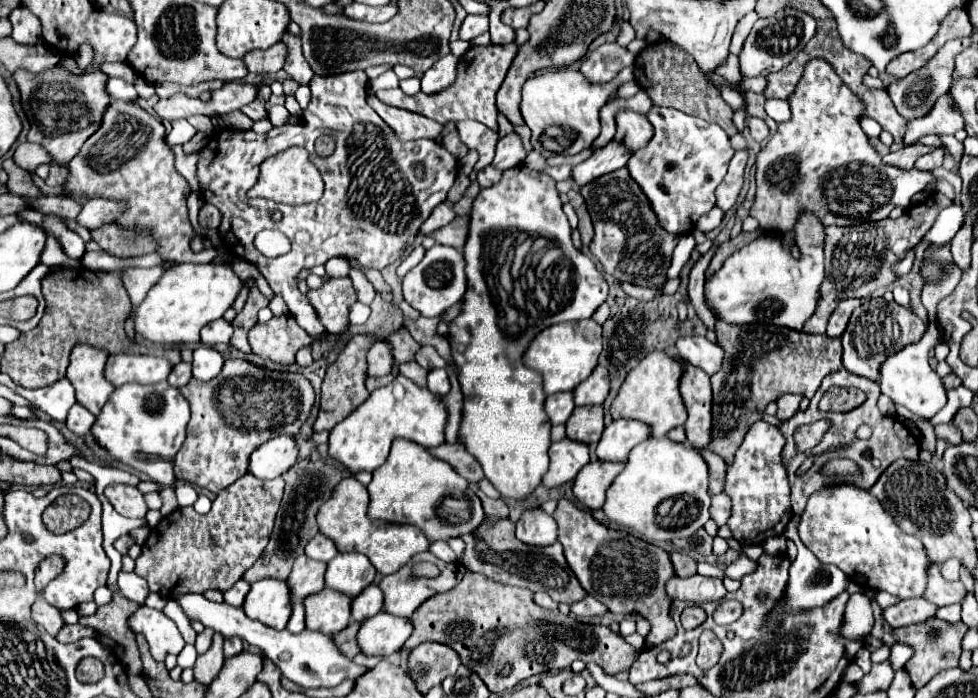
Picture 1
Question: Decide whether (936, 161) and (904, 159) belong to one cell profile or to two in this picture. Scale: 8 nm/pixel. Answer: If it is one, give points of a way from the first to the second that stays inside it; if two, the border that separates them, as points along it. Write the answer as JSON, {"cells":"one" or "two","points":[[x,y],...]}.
{"cells":"two","points":[[915,168],[915,162],[922,155],[925,155],[926,153],[933,151],[935,147]]}

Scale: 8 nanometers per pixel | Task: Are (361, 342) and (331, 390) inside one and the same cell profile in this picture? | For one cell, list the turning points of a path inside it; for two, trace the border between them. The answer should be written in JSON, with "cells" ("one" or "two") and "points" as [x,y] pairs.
{"cells":"one","points":[[343,367]]}

